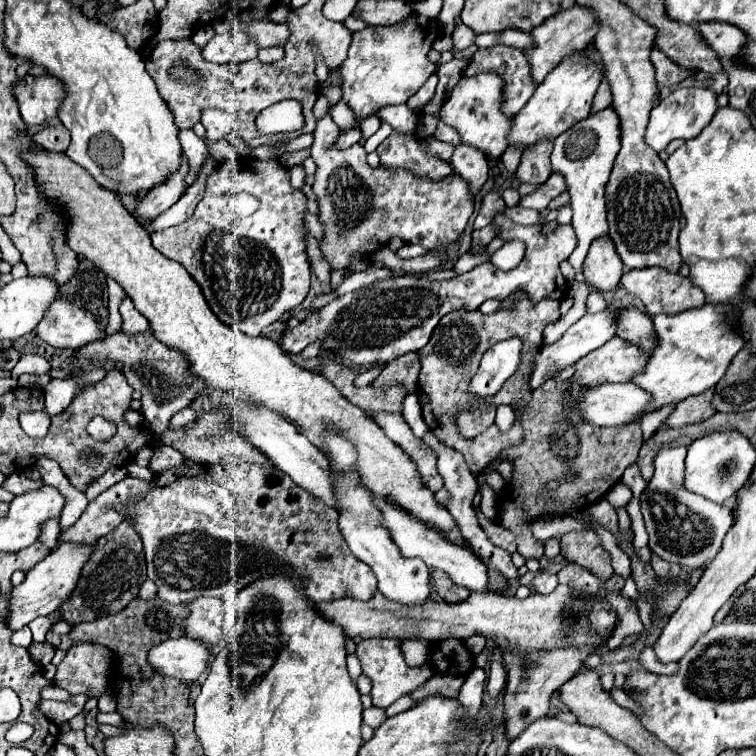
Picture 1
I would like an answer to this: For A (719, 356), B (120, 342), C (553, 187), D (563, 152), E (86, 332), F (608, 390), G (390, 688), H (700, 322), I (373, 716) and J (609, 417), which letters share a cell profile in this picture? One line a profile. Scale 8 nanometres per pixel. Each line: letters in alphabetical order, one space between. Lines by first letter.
A H
B
C
D
E
F J
G
I

